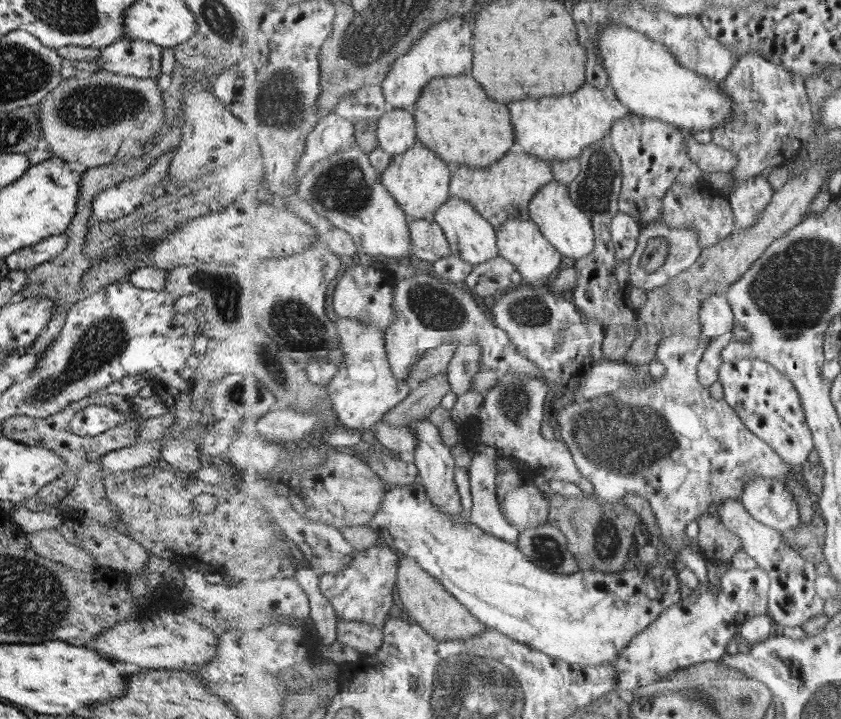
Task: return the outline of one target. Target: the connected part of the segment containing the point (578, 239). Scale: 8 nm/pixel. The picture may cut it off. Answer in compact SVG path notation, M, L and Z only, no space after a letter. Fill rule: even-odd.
M553 180L551 184L541 187L529 203L529 210L530 218L539 225L549 243L553 244L561 255L573 258L577 262L595 250L596 233L592 220L572 199L568 185Z

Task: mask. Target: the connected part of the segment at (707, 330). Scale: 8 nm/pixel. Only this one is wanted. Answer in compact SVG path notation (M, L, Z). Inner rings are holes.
M725 295L710 296L702 304L700 321L702 334L708 338L716 339L722 334L727 334L735 326L734 312Z

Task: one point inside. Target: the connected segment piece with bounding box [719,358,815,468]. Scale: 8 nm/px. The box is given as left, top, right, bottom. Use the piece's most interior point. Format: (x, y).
(766, 400)

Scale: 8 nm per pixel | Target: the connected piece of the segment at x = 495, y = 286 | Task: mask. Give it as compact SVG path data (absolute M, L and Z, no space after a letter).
M499 256L483 264L475 265L463 284L479 300L495 300L524 282L519 269L505 257Z

